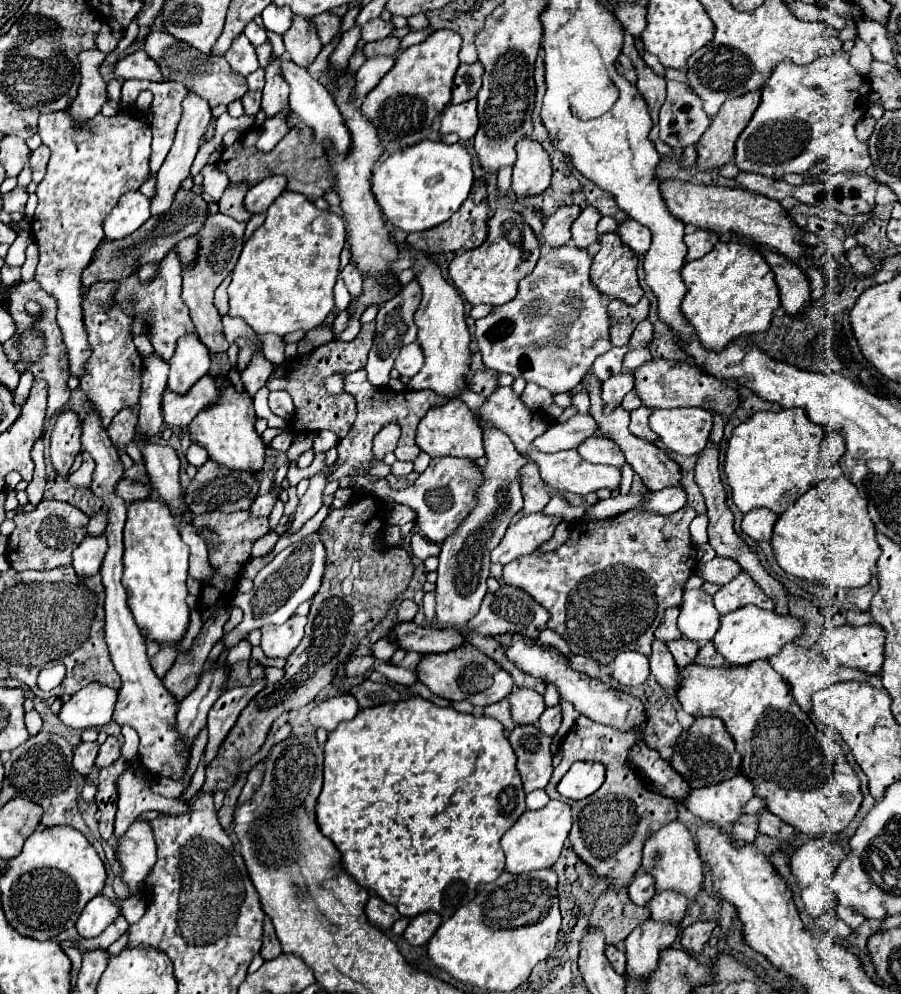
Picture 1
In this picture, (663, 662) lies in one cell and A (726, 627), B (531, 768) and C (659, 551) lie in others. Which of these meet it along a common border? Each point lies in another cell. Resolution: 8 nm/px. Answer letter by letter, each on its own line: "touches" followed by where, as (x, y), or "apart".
A: apart
B: apart
C: touches (651, 647)

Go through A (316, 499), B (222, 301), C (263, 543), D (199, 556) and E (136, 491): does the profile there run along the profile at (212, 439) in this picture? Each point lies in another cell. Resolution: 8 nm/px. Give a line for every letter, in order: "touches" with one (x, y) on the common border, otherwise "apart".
A: apart
B: apart
C: apart
D: apart
E: apart

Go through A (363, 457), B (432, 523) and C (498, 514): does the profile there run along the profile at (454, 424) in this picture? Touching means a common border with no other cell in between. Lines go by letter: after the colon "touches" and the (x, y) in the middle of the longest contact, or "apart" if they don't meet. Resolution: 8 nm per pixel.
A: touches (420, 420)
B: touches (454, 456)
C: touches (475, 422)

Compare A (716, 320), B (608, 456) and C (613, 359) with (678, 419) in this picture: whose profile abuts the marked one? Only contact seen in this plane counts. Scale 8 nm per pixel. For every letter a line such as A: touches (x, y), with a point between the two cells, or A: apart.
A: apart
B: apart
C: apart

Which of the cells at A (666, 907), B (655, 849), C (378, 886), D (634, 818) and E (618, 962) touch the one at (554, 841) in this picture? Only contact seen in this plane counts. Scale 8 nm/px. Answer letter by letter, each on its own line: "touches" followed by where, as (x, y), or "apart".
A: apart
B: apart
C: touches (502, 835)
D: touches (570, 812)
E: apart

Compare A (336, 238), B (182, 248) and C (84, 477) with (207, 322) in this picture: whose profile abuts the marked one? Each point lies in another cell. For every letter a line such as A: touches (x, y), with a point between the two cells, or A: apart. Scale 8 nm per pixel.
A: touches (238, 257)
B: touches (196, 253)
C: apart

